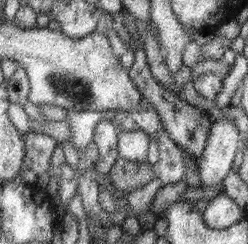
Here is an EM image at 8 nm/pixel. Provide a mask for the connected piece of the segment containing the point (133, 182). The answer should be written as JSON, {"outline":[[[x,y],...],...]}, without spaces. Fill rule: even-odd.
{"outline":[[[118,156],[108,173],[108,178],[117,190],[129,193],[155,179],[155,168],[149,162],[129,161]]]}

